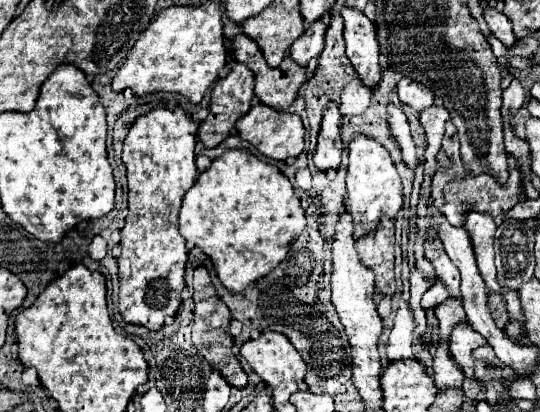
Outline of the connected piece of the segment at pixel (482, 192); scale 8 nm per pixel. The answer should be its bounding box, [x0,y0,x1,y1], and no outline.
[444,154,522,226]

